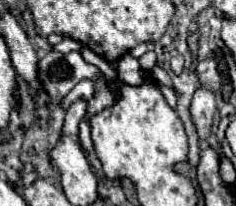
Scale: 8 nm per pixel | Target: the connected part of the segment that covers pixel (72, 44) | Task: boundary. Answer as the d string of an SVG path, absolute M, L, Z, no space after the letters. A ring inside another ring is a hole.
M64 38L60 43L53 46L53 49L61 52L62 54L67 54L71 51L80 51L84 47L80 42L72 40L71 38Z

